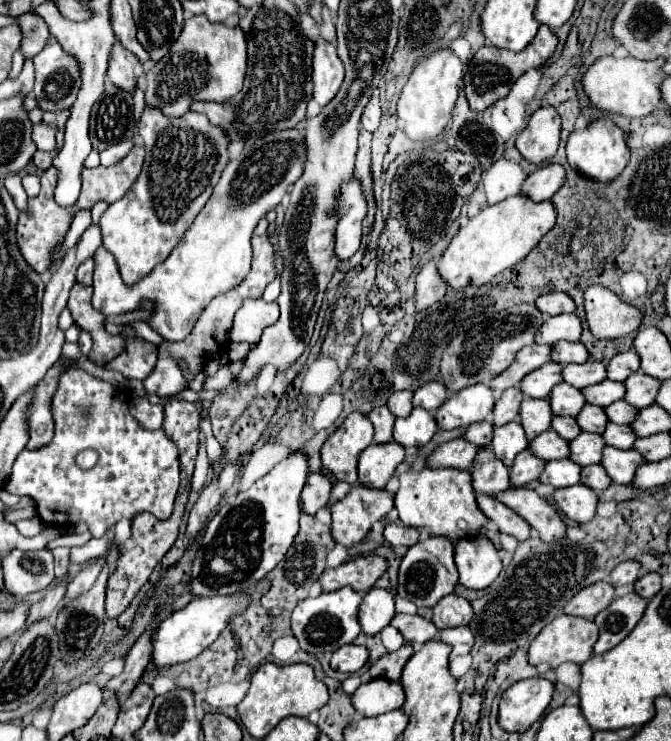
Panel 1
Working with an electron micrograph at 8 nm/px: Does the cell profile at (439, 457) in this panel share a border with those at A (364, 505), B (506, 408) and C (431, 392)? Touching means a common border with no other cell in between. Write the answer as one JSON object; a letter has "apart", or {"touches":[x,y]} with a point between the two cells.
{"A":"apart","B":"apart","C":"apart"}

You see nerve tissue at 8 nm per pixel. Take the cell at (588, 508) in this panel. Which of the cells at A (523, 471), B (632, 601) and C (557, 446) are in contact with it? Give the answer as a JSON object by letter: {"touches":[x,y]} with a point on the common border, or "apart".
{"A":"apart","B":"apart","C":"apart"}

